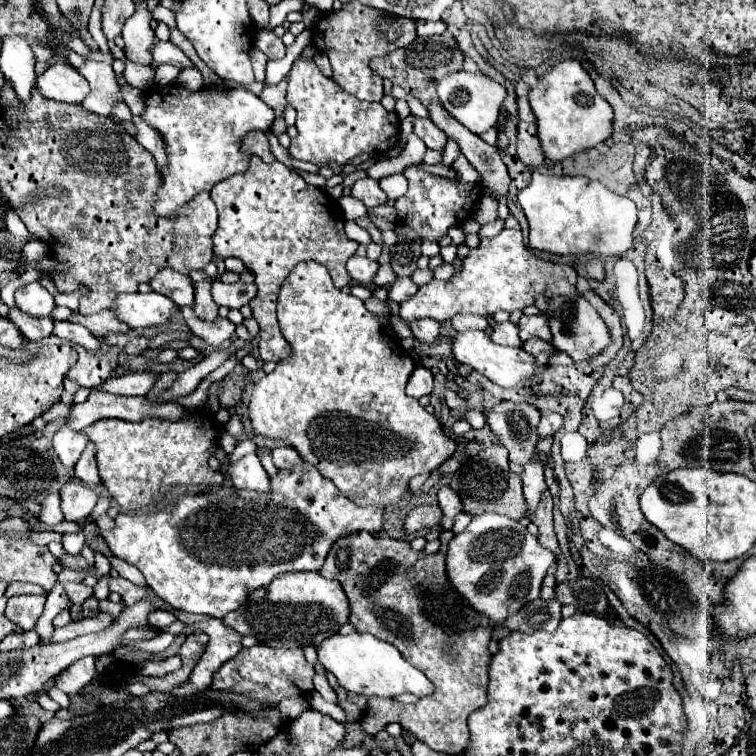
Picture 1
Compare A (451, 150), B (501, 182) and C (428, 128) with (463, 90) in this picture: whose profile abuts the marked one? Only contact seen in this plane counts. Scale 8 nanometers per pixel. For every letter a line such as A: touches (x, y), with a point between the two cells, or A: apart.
A: apart
B: touches (457, 120)
C: apart

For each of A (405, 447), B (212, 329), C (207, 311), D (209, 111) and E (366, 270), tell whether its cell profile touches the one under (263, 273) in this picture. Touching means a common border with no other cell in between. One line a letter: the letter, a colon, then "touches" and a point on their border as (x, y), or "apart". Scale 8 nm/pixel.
A: touches (278, 295)
B: apart
C: apart
D: touches (233, 174)
E: touches (347, 270)

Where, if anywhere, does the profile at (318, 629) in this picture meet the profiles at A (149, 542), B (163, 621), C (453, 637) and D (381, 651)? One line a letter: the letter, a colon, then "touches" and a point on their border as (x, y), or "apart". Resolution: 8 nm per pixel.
A: touches (268, 584)
B: apart
C: touches (342, 590)
D: touches (327, 638)

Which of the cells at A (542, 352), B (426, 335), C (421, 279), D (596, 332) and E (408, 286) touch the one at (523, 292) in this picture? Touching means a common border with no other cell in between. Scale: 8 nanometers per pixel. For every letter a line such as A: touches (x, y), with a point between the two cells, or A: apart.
A: apart
B: touches (426, 317)
C: touches (425, 284)
D: touches (563, 295)
E: touches (410, 297)

